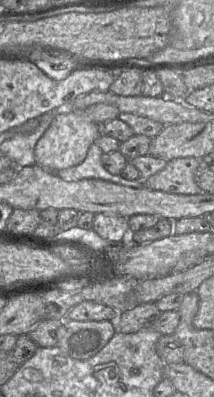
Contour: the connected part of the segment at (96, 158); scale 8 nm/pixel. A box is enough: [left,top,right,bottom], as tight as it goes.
[56,142,146,188]

